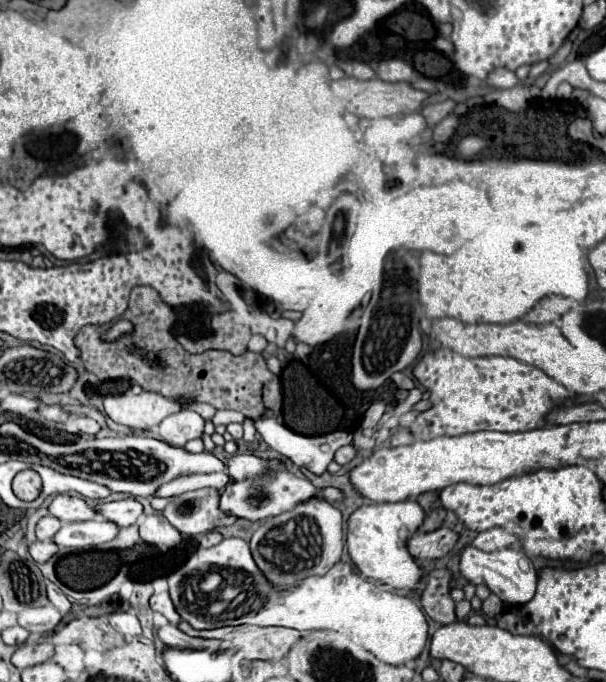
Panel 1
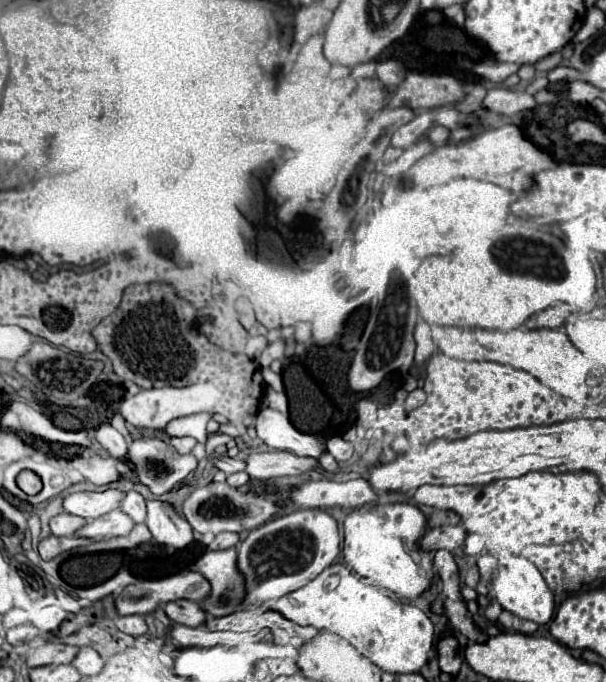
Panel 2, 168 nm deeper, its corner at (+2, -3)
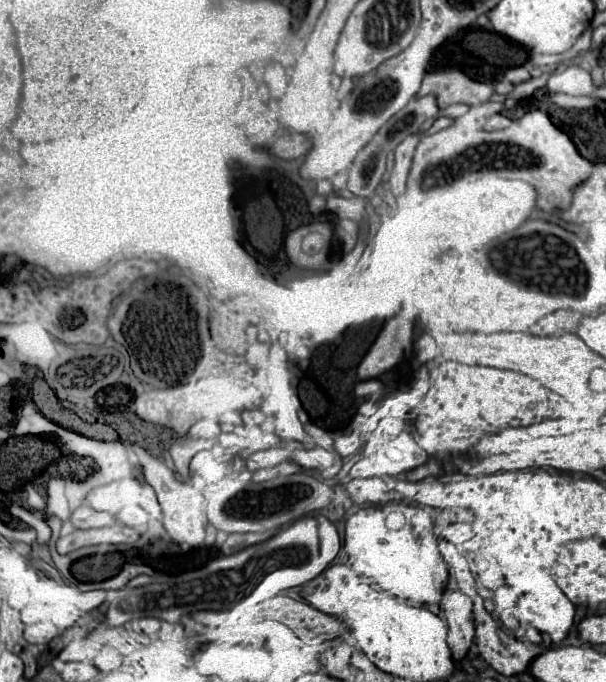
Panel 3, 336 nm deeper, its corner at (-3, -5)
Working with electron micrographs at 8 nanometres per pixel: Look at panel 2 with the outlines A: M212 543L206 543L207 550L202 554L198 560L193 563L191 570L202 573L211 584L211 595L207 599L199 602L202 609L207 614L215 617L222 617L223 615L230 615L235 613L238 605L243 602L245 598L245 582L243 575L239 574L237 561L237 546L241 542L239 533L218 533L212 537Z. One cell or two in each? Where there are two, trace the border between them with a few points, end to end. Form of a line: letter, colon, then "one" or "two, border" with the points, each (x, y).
A: two, border (236, 548), (232, 546), (230, 548), (207, 550)

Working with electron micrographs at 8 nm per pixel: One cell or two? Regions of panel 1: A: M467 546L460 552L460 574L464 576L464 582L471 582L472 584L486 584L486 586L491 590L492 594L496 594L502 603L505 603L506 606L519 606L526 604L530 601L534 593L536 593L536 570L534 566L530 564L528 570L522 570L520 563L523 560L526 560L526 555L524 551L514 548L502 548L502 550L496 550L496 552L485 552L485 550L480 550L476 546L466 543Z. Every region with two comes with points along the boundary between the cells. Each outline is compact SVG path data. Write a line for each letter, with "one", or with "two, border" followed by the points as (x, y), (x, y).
A: one

